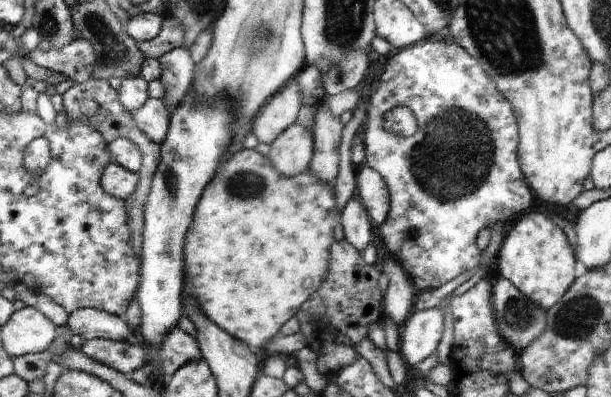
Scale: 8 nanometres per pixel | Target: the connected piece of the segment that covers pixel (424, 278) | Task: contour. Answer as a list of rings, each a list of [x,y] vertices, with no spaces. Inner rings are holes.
[[[425,39],[425,42],[418,42],[415,46],[410,46],[407,49],[399,49],[394,51],[388,58],[386,68],[380,75],[380,81],[377,84],[375,93],[369,98],[369,110],[367,110],[367,123],[365,126],[364,150],[365,159],[364,166],[371,167],[375,172],[379,172],[381,178],[385,180],[389,194],[391,195],[391,212],[388,220],[380,226],[381,236],[387,246],[389,253],[400,261],[405,274],[409,277],[411,284],[417,292],[424,290],[433,290],[451,282],[463,272],[469,272],[473,268],[479,268],[481,262],[480,248],[477,248],[476,238],[480,234],[480,230],[493,226],[493,224],[503,224],[505,220],[528,212],[529,206],[533,204],[533,196],[531,190],[519,170],[520,162],[517,162],[517,123],[519,119],[513,110],[513,106],[508,101],[496,86],[496,83],[489,78],[481,63],[473,58],[464,47],[458,44],[446,44],[442,42],[430,42]],[[395,106],[407,106],[415,120],[417,120],[417,132],[413,136],[399,136],[399,134],[391,134],[383,128],[383,116],[385,112],[393,110]]]

